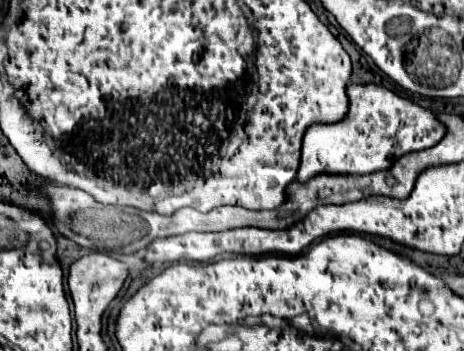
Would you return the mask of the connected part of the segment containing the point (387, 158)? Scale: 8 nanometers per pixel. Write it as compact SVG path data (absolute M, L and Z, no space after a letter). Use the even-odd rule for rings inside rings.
M349 85L349 113L333 125L311 125L303 137L297 181L309 181L319 173L373 173L387 171L393 161L409 151L433 147L445 135L443 123L413 101L379 85Z

